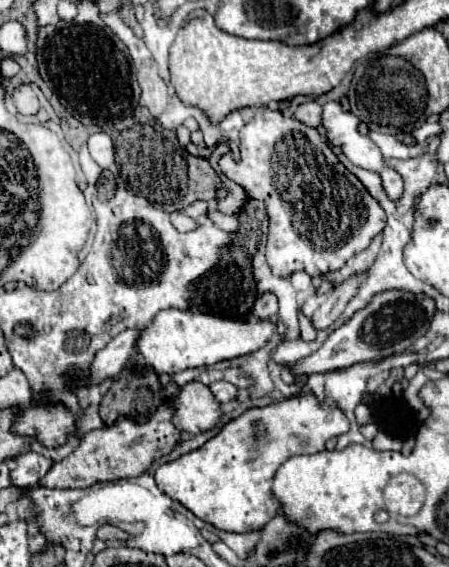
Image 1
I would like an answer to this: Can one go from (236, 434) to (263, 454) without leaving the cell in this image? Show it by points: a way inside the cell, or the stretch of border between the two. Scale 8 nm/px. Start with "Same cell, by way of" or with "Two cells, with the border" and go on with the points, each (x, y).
Same cell, by way of (250, 445)

